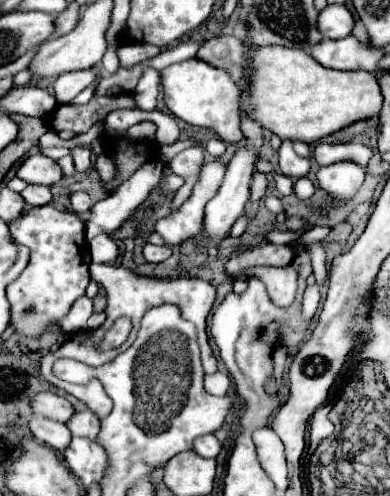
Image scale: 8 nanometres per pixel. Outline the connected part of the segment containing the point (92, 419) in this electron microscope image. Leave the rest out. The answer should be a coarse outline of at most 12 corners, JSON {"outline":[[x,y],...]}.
{"outline":[[92,410],[74,412],[66,422],[72,436],[96,438],[98,416]]}

